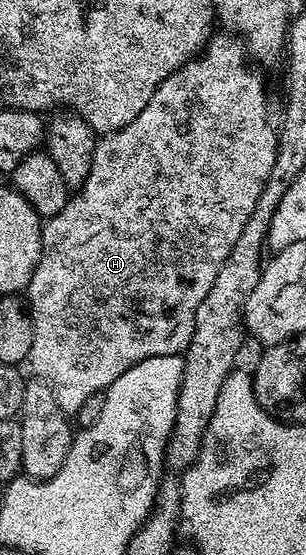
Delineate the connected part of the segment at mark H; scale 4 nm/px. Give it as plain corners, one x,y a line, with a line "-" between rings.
227,31
216,32
204,45
203,51
187,61
157,91
153,91
153,99
145,103
145,111
133,119
121,131
100,136
93,151
93,167
89,167
89,179
80,189
68,196
65,207
57,211
57,215
46,218
43,225
43,242
37,267
33,271
33,279
25,290
25,304
31,315
33,327
33,347
29,358
29,366
36,378
47,384
53,391
53,399
62,413
74,415
89,399
89,395
103,393
129,367
141,363
150,357
182,354
193,339
197,307
201,307
201,299
209,295
209,287
217,280
217,271
221,271
221,263
229,259
229,251
237,247
237,239
245,228
245,221
253,215
253,207
257,207
257,199
261,199
261,191
273,171
273,161
277,159
279,143
279,126
277,117
271,114
271,101
267,98
267,85
259,73
254,73
249,66
247,50
242,40

